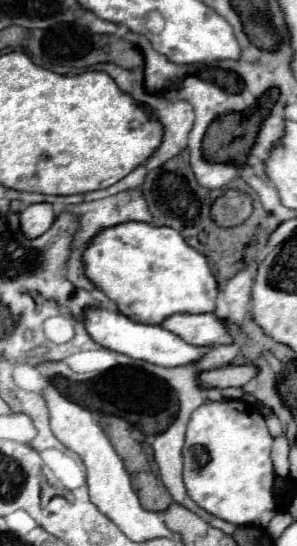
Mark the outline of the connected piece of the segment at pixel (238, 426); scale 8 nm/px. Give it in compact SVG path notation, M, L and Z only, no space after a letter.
M244 400L204 402L190 416L182 448L188 496L206 512L234 526L254 524L266 528L276 514L270 448L272 436L254 404Z

